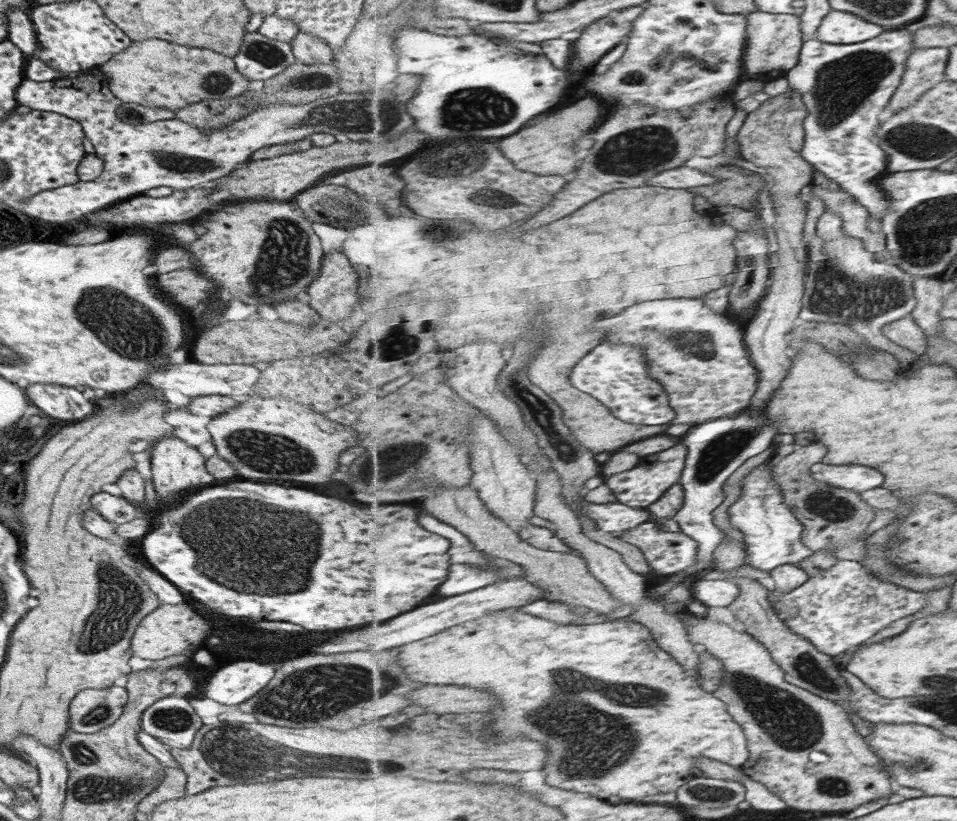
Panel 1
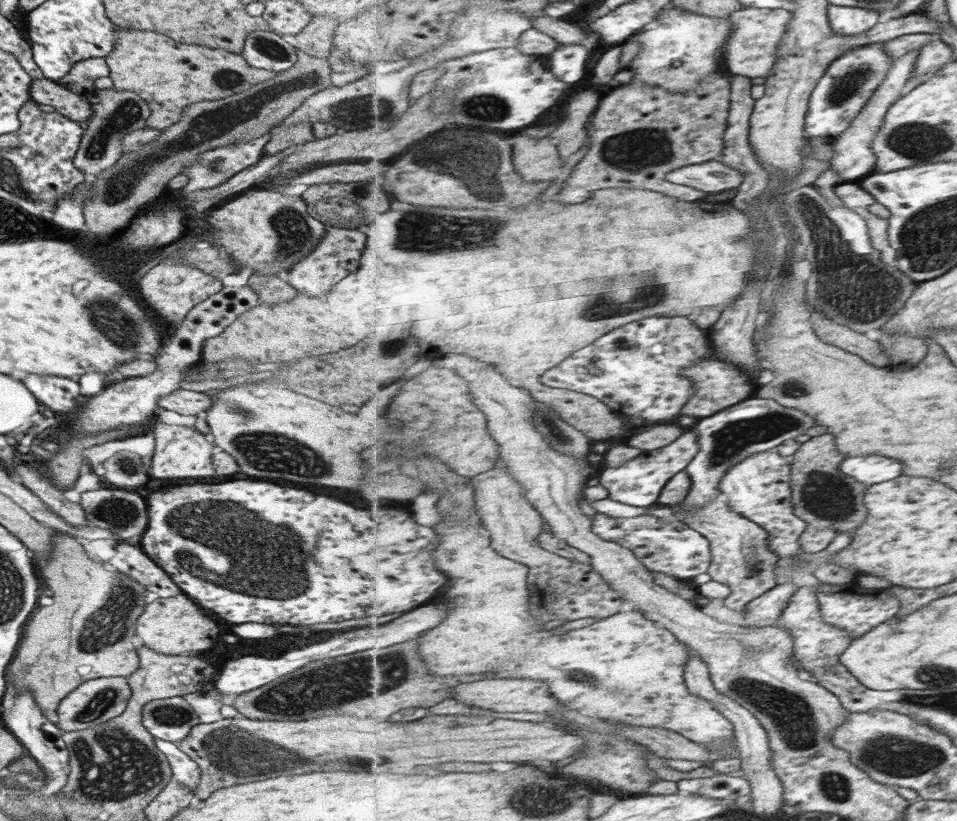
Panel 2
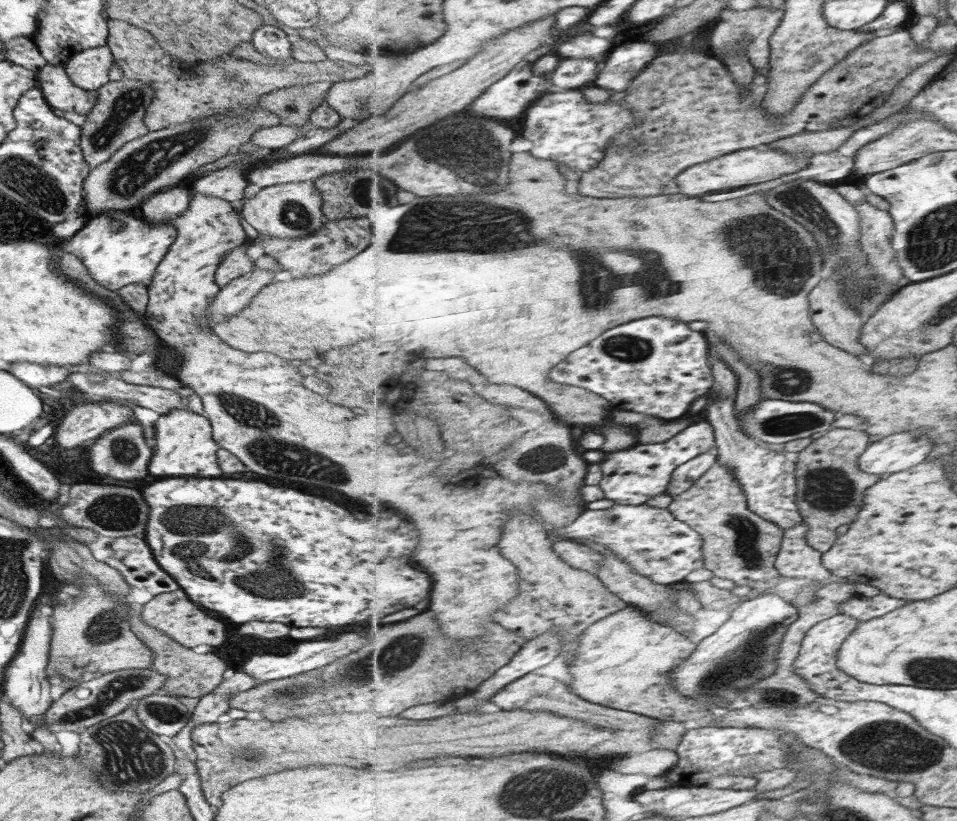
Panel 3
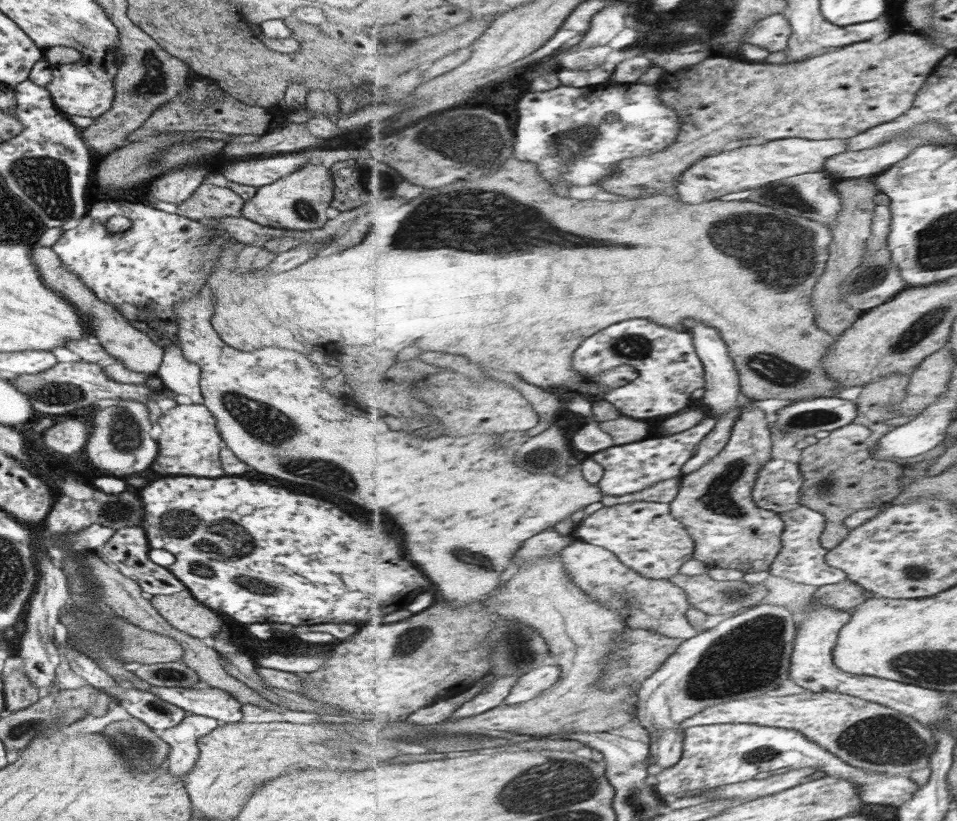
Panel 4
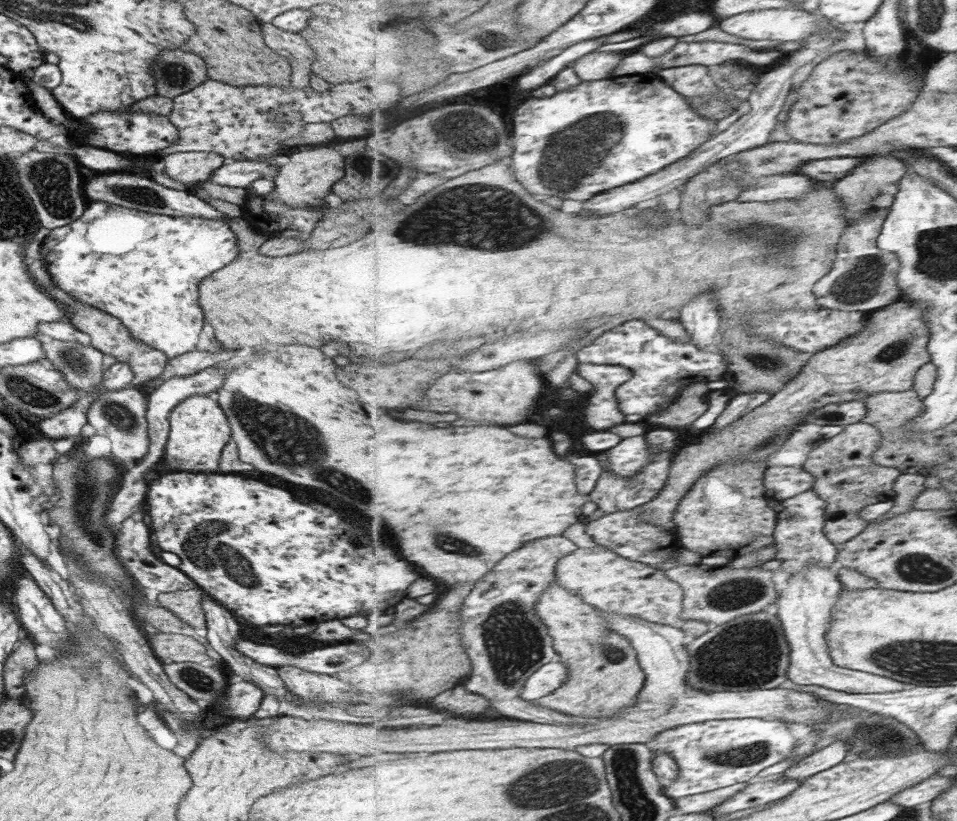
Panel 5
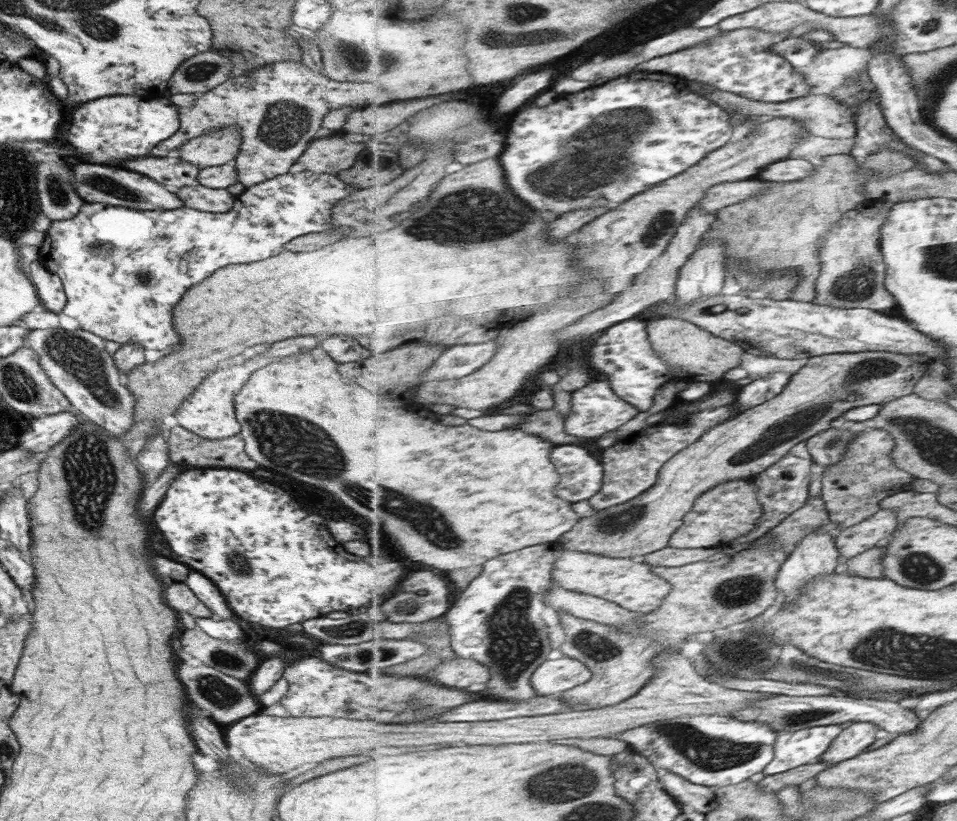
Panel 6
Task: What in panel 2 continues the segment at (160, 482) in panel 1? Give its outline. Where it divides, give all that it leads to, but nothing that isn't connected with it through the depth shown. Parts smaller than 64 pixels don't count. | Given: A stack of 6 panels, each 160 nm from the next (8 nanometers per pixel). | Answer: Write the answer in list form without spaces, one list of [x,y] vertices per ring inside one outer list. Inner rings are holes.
[[[157,421],[149,436],[153,440],[153,448],[148,477],[171,480],[171,482],[181,482],[181,480],[187,482],[187,478],[201,480],[201,478],[213,476],[214,470],[210,459],[213,446],[207,440],[207,435],[191,427],[175,426]]]

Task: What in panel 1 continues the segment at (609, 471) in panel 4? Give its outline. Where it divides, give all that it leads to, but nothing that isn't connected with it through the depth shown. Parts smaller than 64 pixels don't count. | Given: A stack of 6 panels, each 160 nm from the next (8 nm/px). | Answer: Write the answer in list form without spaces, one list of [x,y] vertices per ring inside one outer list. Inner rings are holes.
[[[683,442],[681,444],[677,443],[673,448],[660,452],[657,462],[651,462],[651,460],[643,458],[637,468],[610,476],[605,484],[609,485],[611,490],[614,490],[619,502],[638,509],[647,509],[654,502],[657,502],[667,490],[680,482],[686,467],[687,456],[687,445]]]

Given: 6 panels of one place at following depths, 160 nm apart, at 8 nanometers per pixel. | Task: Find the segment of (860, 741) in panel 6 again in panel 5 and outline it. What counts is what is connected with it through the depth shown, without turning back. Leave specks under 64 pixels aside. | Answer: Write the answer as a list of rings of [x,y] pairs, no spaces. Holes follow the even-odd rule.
[[[834,741],[830,745],[827,745],[826,747],[820,749],[818,752],[813,753],[809,757],[806,757],[805,759],[800,761],[796,766],[789,768],[789,770],[787,770],[787,772],[785,772],[783,775],[773,776],[772,779],[776,779],[776,777],[779,777],[787,780],[805,781],[808,778],[811,778],[813,775],[819,774],[819,772],[824,772],[829,768],[833,768],[833,766],[842,764],[843,760],[845,760],[845,758],[847,758],[847,755],[850,754],[849,750],[850,750],[849,745],[847,745],[846,742]]]

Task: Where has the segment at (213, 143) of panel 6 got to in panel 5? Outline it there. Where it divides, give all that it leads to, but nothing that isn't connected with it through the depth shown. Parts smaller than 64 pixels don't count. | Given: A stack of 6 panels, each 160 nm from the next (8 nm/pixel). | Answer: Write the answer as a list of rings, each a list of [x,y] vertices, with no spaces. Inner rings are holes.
[[[178,152],[160,157],[171,180],[181,183],[186,190],[208,180],[213,170],[226,162],[221,155],[208,152]]]

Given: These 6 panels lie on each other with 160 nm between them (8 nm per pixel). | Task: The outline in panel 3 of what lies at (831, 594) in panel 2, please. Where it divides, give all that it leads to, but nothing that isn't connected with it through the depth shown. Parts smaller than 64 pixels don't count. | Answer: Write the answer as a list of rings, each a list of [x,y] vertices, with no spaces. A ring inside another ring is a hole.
[[[881,592],[877,596],[865,596],[856,594],[853,598],[846,600],[841,605],[842,612],[860,621],[878,619],[888,612],[897,611],[898,608],[904,607],[907,600],[887,596]]]

